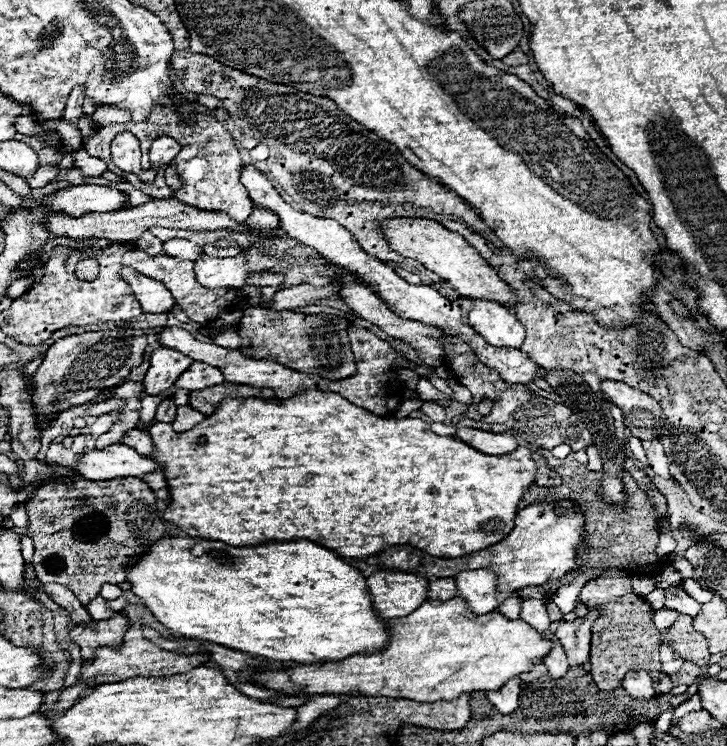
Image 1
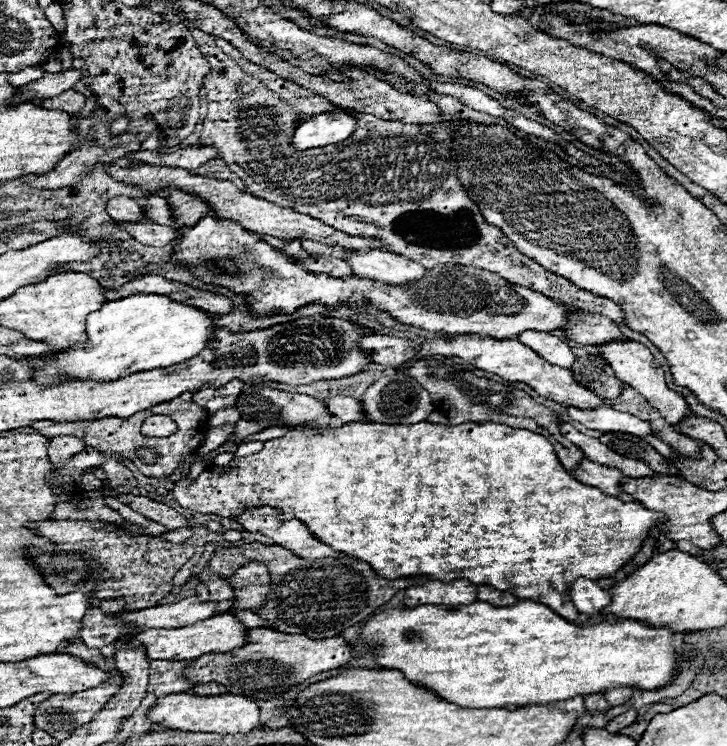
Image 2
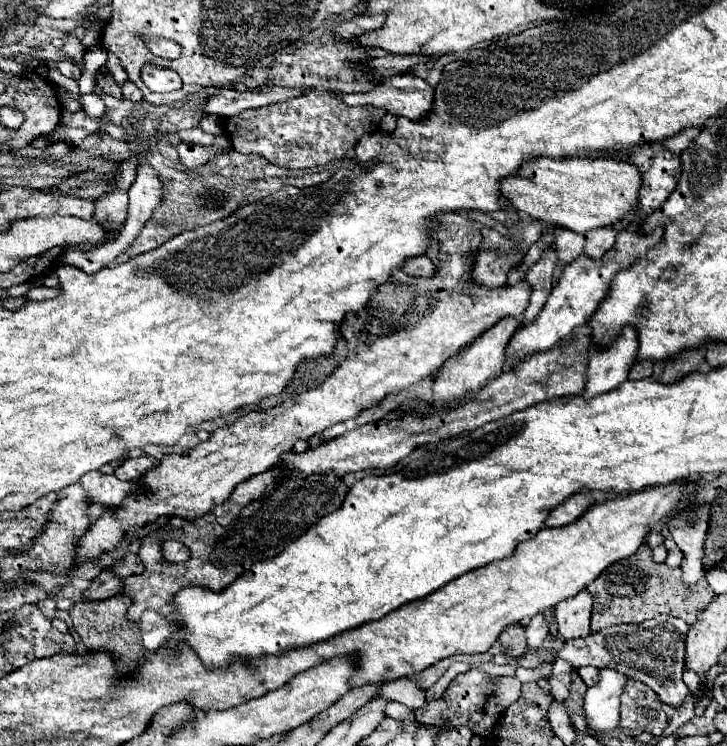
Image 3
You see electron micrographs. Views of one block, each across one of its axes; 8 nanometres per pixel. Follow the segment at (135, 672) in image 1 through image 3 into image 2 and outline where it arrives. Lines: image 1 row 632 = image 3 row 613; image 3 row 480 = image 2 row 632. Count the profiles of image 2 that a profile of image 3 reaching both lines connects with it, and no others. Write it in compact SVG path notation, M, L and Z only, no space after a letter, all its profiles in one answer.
M258 542L238 548L216 548L210 560L210 572L228 578L236 568L248 564L248 560L260 560L268 564L268 572L272 572L272 592L268 592L262 608L256 612L264 620L264 628L268 626L284 634L304 634L308 638L340 636L346 628L362 622L370 612L392 600L398 590L414 586L418 580L412 576L398 580L380 578L364 560L358 558L304 560L282 546L264 546Z

